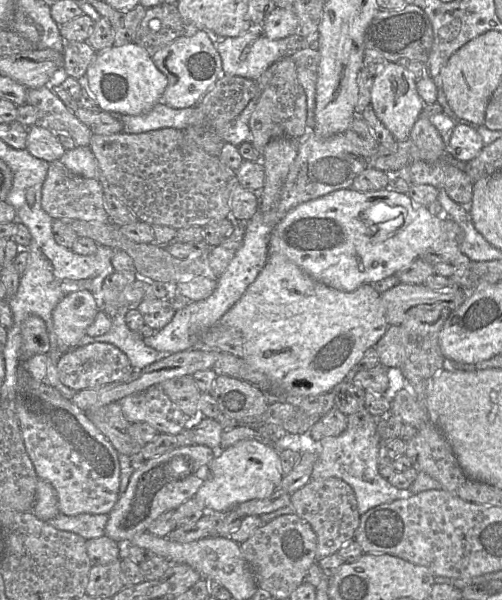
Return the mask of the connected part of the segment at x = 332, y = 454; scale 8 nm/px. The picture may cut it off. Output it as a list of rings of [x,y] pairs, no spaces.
[[[369,415],[362,426],[347,427],[340,435],[330,436],[315,441],[309,431],[303,434],[287,433],[275,442],[278,450],[291,449],[299,453],[315,453],[317,461],[312,472],[313,480],[336,477],[349,484],[356,496],[358,511],[362,515],[369,509],[398,499],[406,499],[413,494],[410,489],[399,489],[382,477],[378,471],[378,460],[381,456],[380,436],[376,426],[381,416]]]

